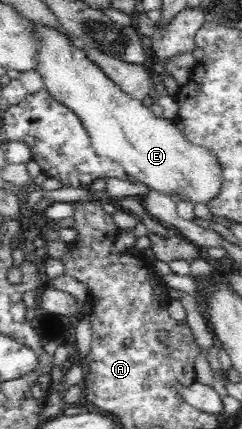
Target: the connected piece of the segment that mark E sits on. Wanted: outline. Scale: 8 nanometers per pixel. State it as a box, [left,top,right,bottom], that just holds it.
[34,23,223,203]

